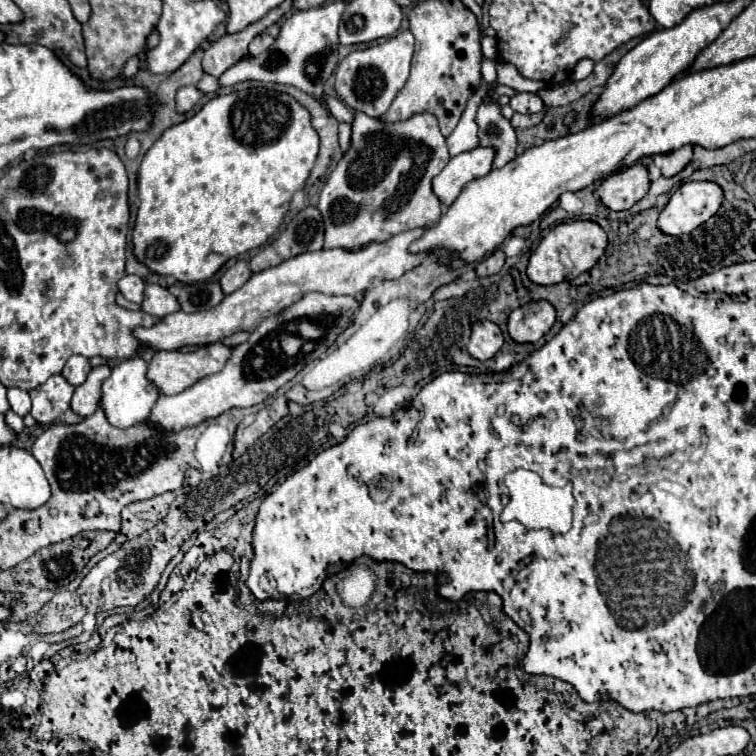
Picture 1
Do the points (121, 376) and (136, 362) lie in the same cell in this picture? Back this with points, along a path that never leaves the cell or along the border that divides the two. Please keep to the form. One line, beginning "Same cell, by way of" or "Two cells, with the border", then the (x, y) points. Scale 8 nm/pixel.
Same cell, by way of (121, 375)

